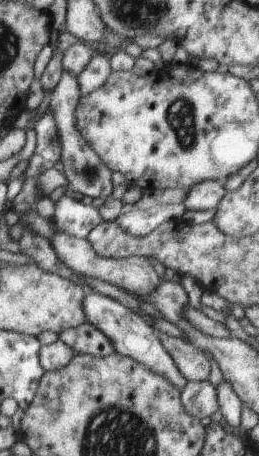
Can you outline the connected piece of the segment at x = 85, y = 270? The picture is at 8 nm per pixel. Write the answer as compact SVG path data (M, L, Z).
M53 218L49 221L52 223L54 233L52 245L55 247L59 258L78 275L83 275L87 279L99 279L107 281L112 285L118 286L122 290L132 293L137 297L147 297L153 292L162 282L155 270L149 264L147 259L140 256L115 258L100 255L89 242L89 239L82 239L79 237L72 237L71 235L61 233L56 226Z

